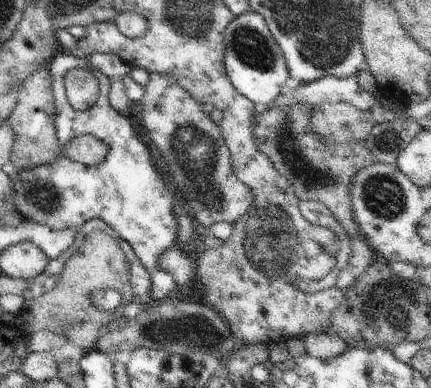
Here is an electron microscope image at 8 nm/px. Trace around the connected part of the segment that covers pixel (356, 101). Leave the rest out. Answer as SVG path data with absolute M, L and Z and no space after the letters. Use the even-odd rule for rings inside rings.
M327 75L313 82L297 84L295 90L281 93L276 101L269 103L269 108L285 107L297 103L309 103L312 105L321 103L334 103L345 101L359 110L371 110L377 103L385 103L388 107L394 107L388 101L376 99L357 83L355 76L336 77Z

